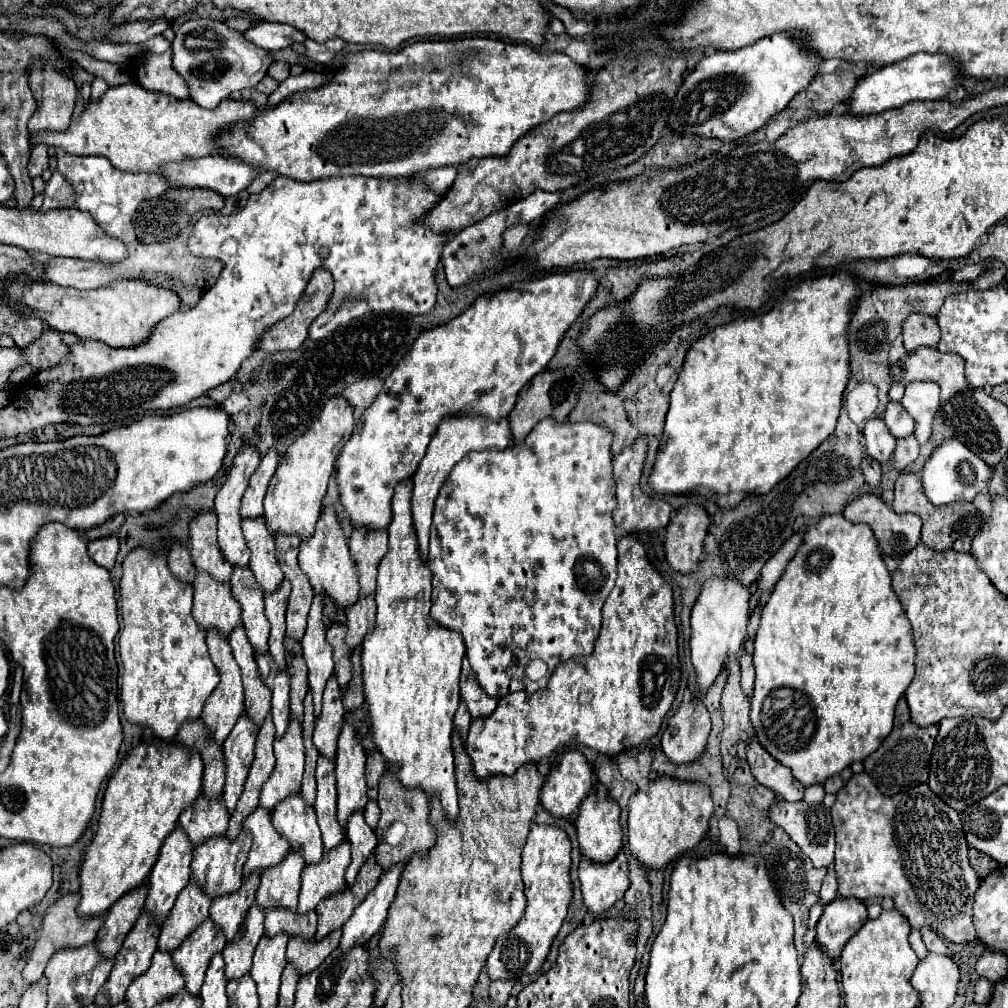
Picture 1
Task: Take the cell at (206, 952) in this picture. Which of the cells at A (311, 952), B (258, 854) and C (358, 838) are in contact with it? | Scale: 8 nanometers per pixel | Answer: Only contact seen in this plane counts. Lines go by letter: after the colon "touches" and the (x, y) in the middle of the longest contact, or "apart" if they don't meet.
A: apart
B: apart
C: apart

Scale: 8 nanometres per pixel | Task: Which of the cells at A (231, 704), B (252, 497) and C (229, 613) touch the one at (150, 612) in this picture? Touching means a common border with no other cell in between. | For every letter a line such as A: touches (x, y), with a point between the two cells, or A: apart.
A: touches (215, 669)
B: apart
C: touches (191, 612)

